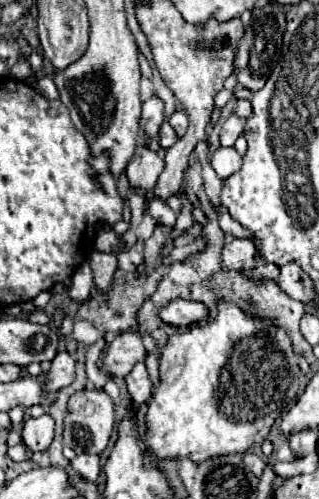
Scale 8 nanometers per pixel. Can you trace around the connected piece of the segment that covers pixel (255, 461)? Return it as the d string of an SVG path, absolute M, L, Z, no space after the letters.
M245 452L245 454L243 454L243 462L245 462L245 466L247 466L257 478L261 478L263 468L265 468L265 462L263 462L261 456L257 456L257 454L253 454L253 452Z

